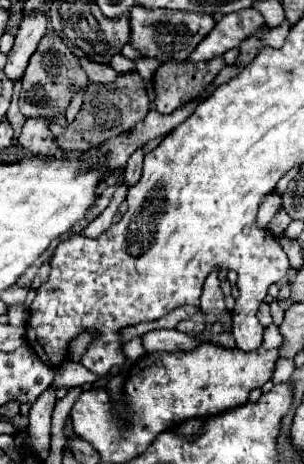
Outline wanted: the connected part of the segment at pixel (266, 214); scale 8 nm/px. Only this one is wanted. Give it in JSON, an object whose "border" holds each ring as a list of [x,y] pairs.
{"border":[[[275,192],[267,194],[267,196],[263,198],[263,202],[261,202],[261,206],[259,206],[257,224],[259,224],[261,228],[267,228],[267,224],[271,222],[271,218],[277,214],[279,208],[281,208],[281,198],[279,198]]]}

